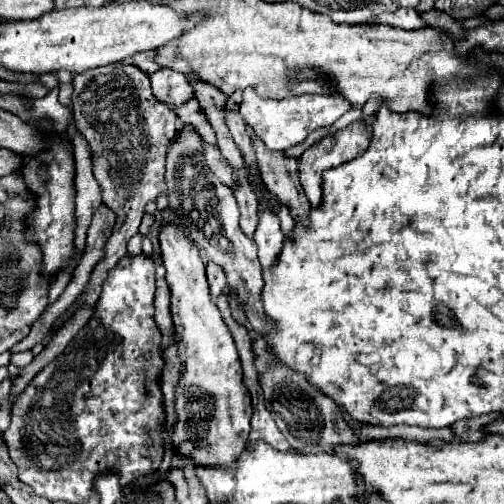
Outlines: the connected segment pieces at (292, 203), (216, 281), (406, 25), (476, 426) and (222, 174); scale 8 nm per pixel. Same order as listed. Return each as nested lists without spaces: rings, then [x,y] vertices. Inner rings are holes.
[[[258,135],[250,137],[254,151],[256,151],[256,161],[260,167],[262,181],[266,189],[284,205],[290,207],[290,213],[306,213],[310,209],[310,201],[304,195],[304,189],[300,185],[298,177],[298,159],[288,157],[282,151],[270,151],[266,145],[262,145]]]
[[[206,263],[206,275],[208,275],[208,283],[210,283],[210,293],[212,293],[214,299],[228,289],[226,273],[220,269],[220,265]]]
[[[396,9],[394,13],[382,13],[382,17],[376,17],[372,23],[386,23],[400,29],[422,29],[426,23],[414,9]]]
[[[474,417],[474,421],[458,421],[458,425],[452,425],[458,439],[464,441],[480,441],[486,433],[482,431],[482,425],[494,421],[494,417]]]
[[[204,143],[204,151],[206,151],[206,163],[210,167],[210,171],[224,183],[228,185],[230,189],[238,189],[238,181],[236,181],[236,175],[234,175],[234,169],[232,165],[226,161],[226,157],[222,157],[222,153],[214,147],[214,145],[208,145]]]

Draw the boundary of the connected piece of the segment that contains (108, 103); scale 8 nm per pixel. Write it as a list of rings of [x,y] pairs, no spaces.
[[[114,63],[88,69],[86,73],[76,73],[72,113],[78,131],[86,137],[94,157],[98,157],[98,165],[92,165],[92,169],[102,189],[102,201],[118,215],[118,219],[112,235],[104,245],[104,261],[92,269],[90,281],[76,299],[76,307],[68,319],[72,319],[74,313],[82,307],[96,305],[110,267],[114,267],[120,257],[126,255],[128,239],[138,233],[140,221],[144,217],[144,205],[156,201],[156,197],[166,189],[166,147],[176,135],[176,115],[164,103],[154,99],[148,75],[140,73],[140,69],[134,65]]]

